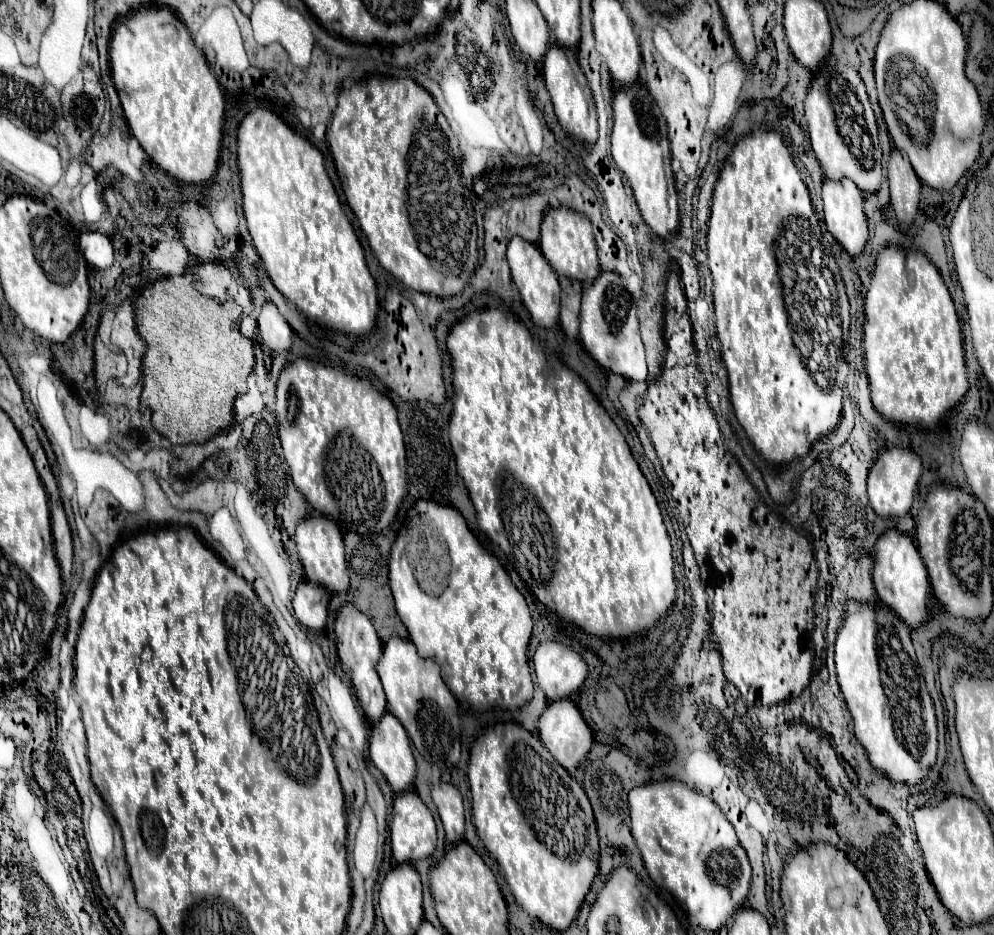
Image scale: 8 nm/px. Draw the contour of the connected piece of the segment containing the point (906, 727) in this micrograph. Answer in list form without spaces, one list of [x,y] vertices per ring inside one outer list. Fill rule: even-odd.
[[[849,602],[849,606],[845,608],[847,608],[845,622],[837,632],[837,640],[835,640],[835,670],[845,704],[853,718],[855,738],[865,748],[869,764],[875,770],[883,772],[893,784],[895,782],[907,786],[919,784],[927,778],[929,768],[935,764],[937,720],[935,720],[933,700],[925,688],[925,680],[917,666],[915,650],[909,638],[909,628],[905,626],[905,622],[901,622],[901,618],[893,614],[893,610],[889,610],[883,604],[857,606],[857,602]]]

